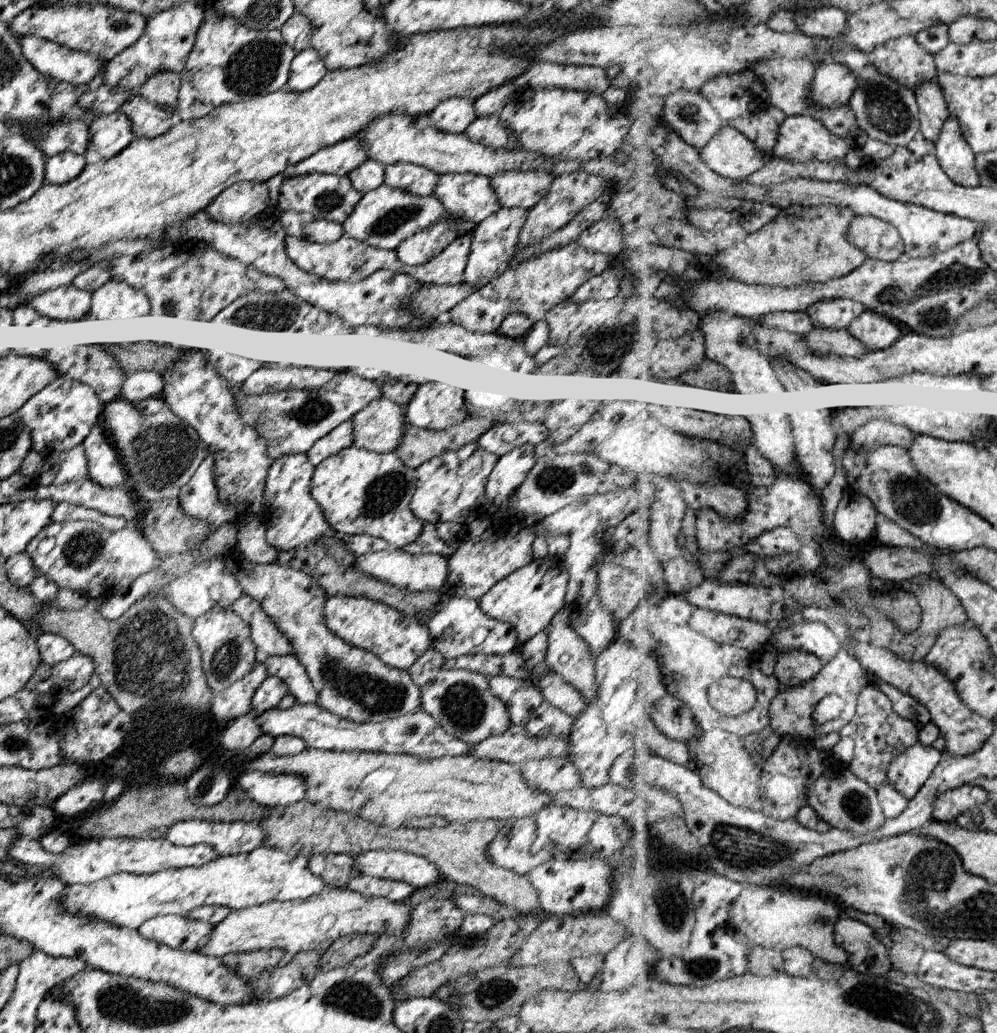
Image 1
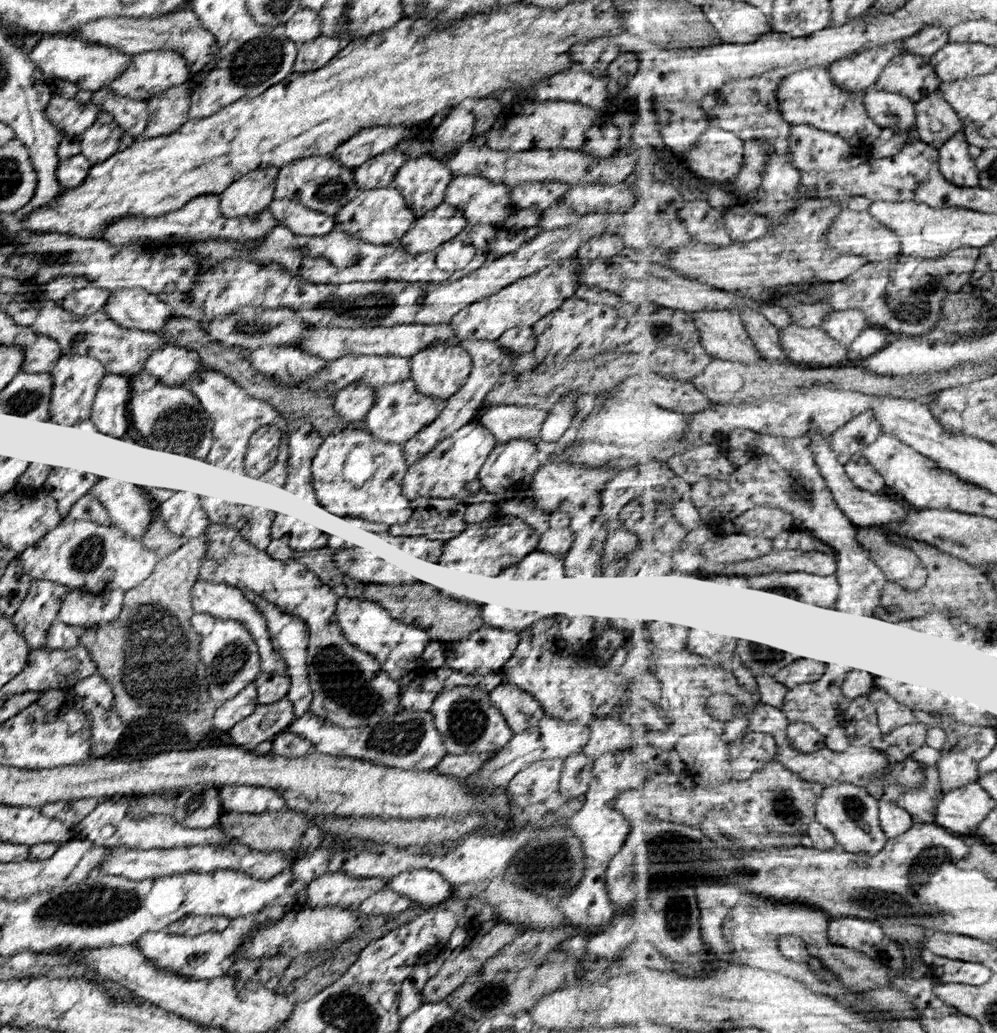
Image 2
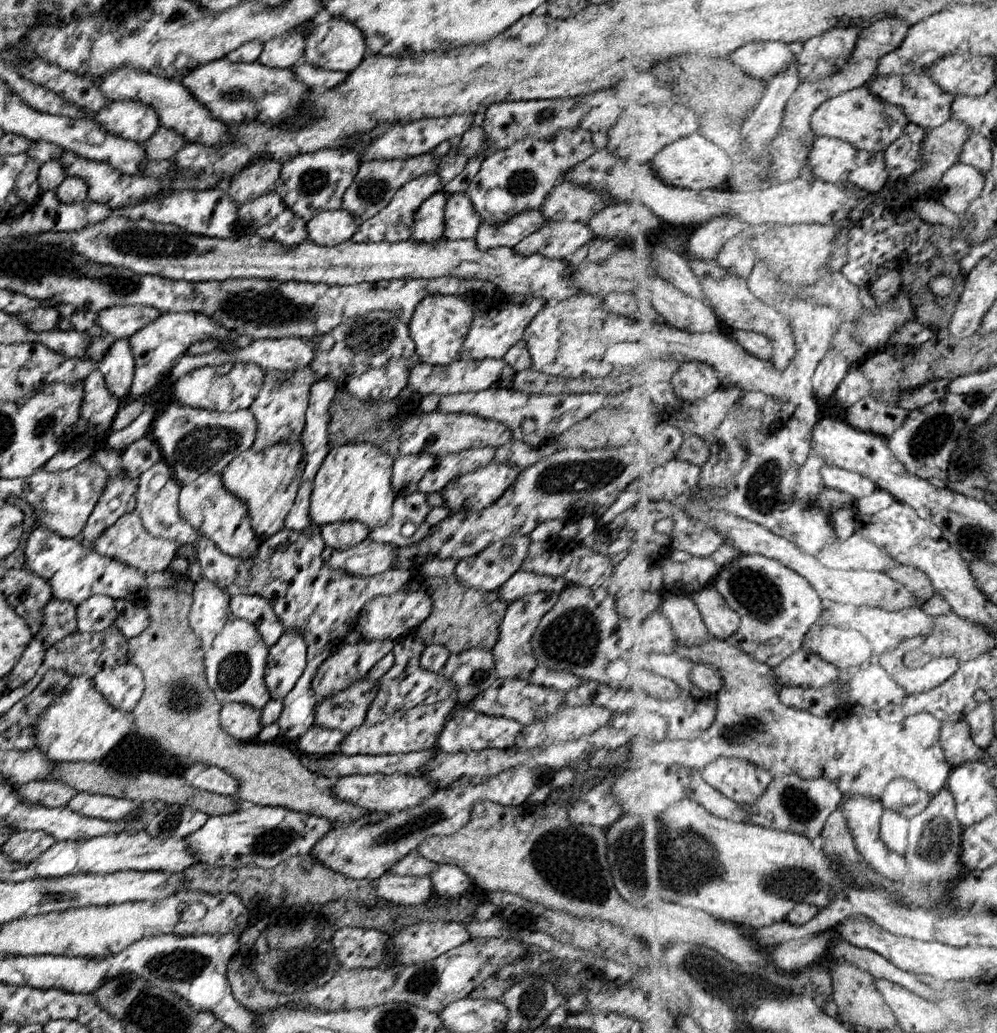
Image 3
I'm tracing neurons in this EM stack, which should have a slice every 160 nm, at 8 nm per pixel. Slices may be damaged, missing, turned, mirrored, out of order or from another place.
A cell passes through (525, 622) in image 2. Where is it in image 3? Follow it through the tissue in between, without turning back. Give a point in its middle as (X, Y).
(519, 585)

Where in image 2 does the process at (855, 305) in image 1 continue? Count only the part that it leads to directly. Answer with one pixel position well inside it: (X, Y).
(845, 326)

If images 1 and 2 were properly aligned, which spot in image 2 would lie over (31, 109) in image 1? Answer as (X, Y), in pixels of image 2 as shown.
(33, 113)

